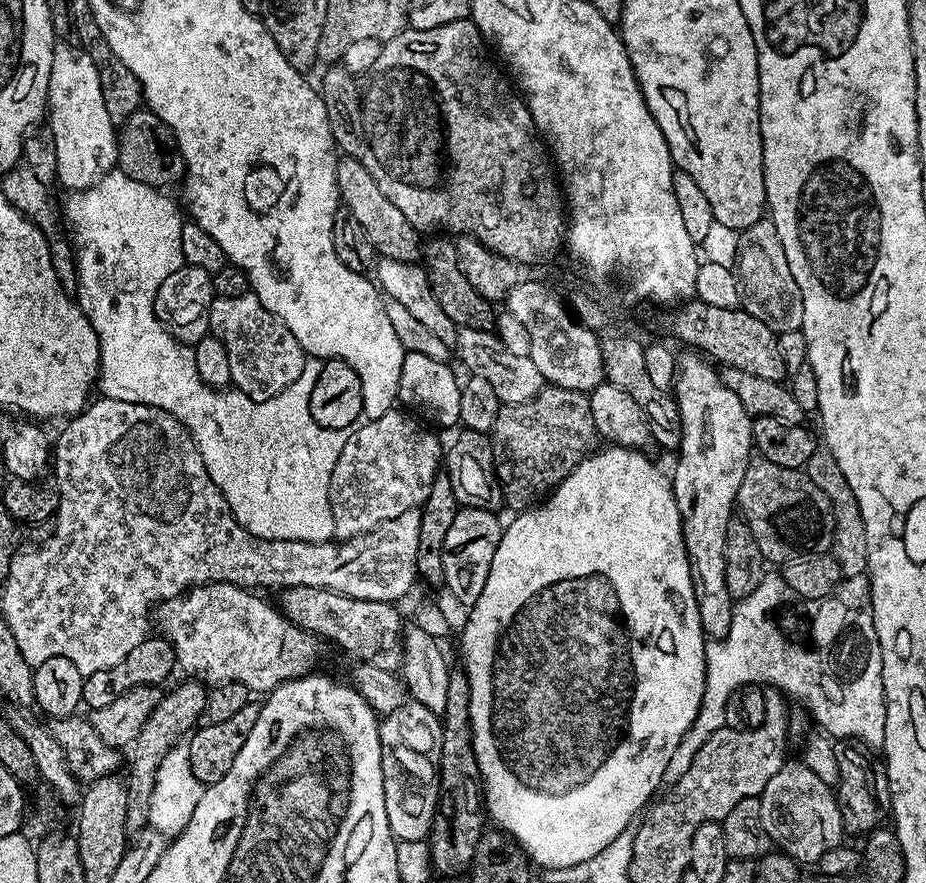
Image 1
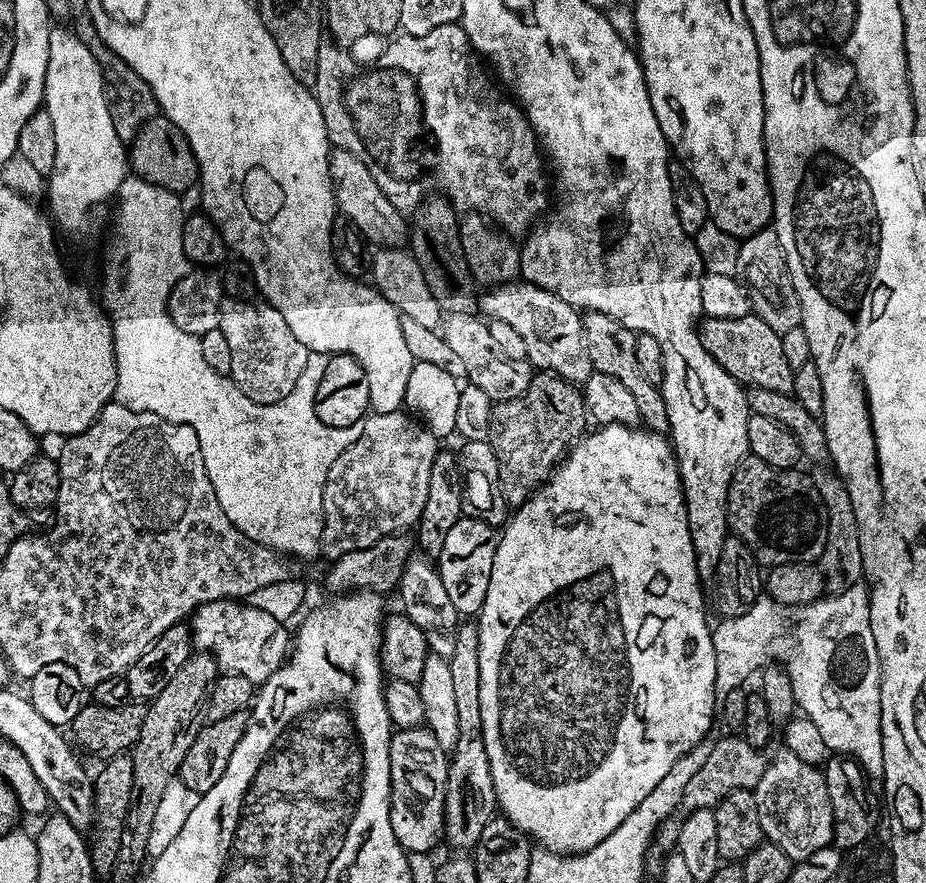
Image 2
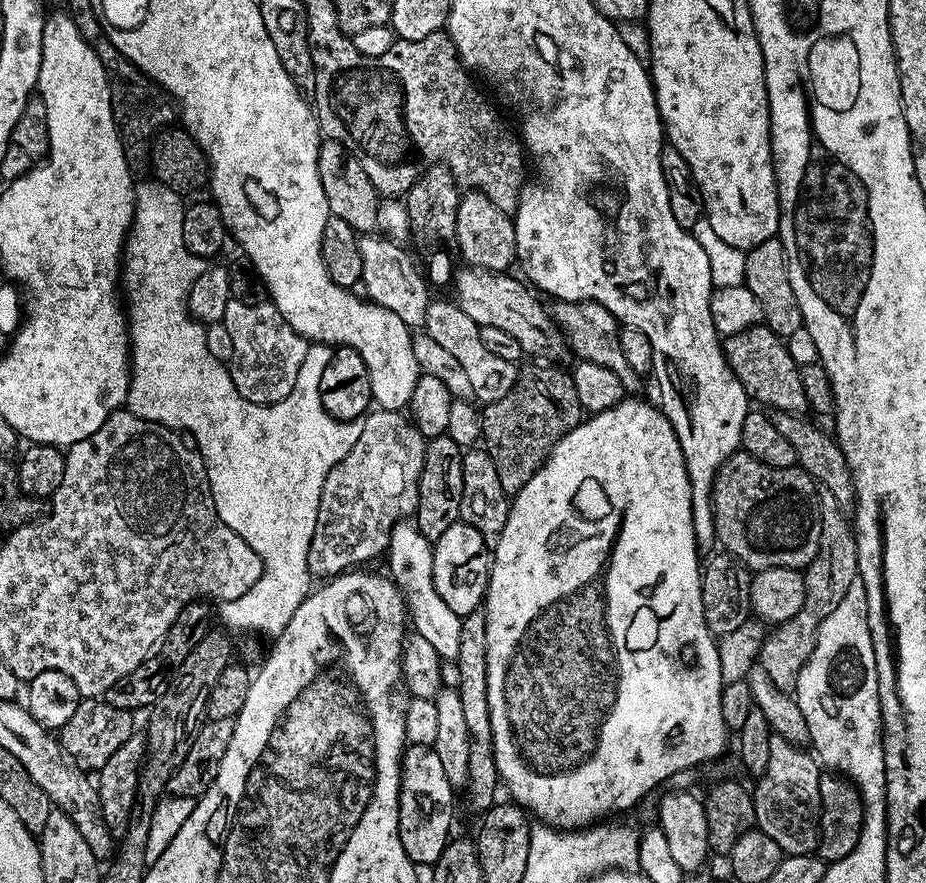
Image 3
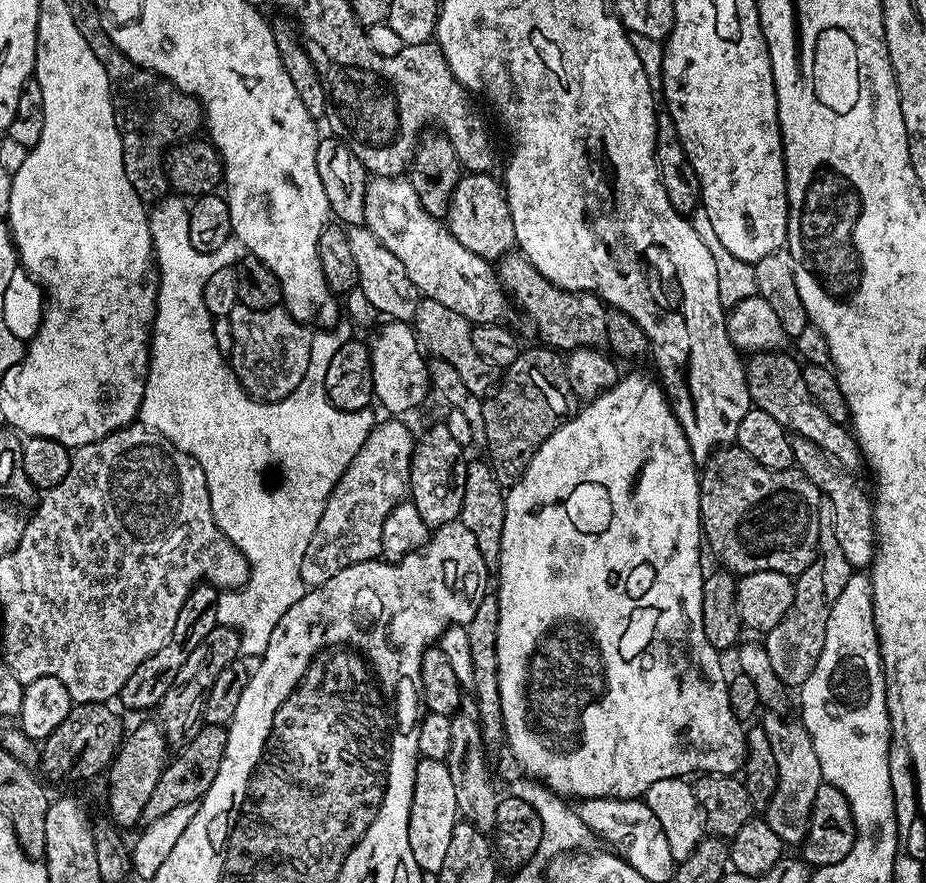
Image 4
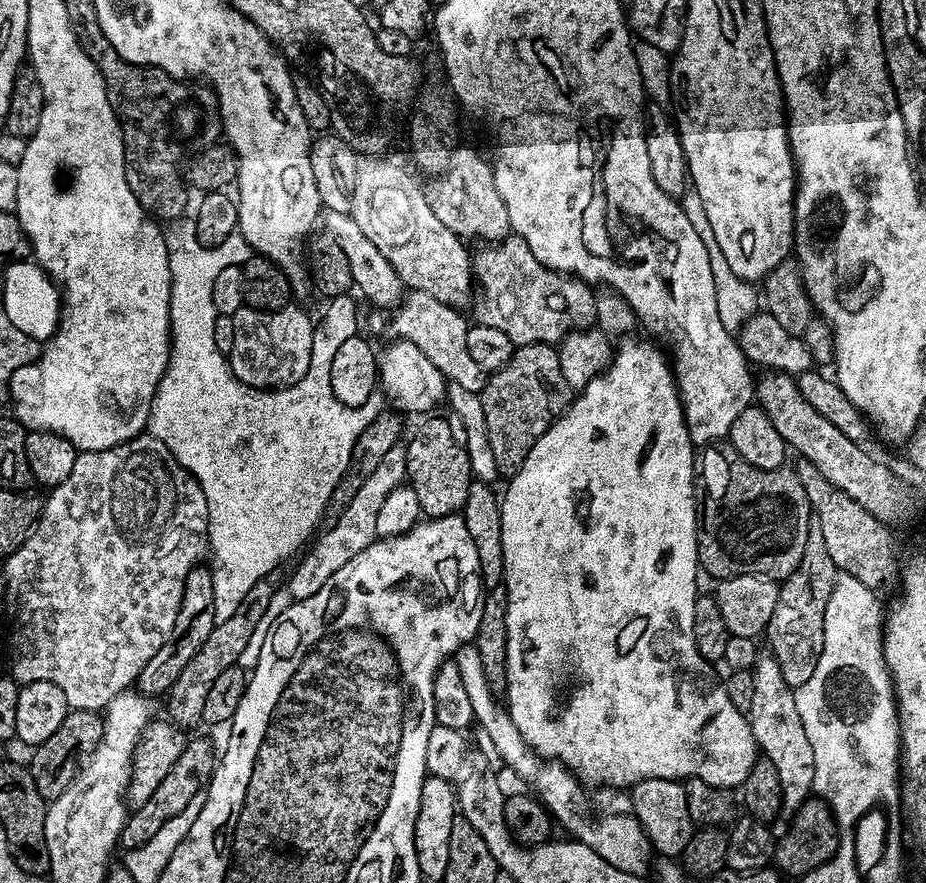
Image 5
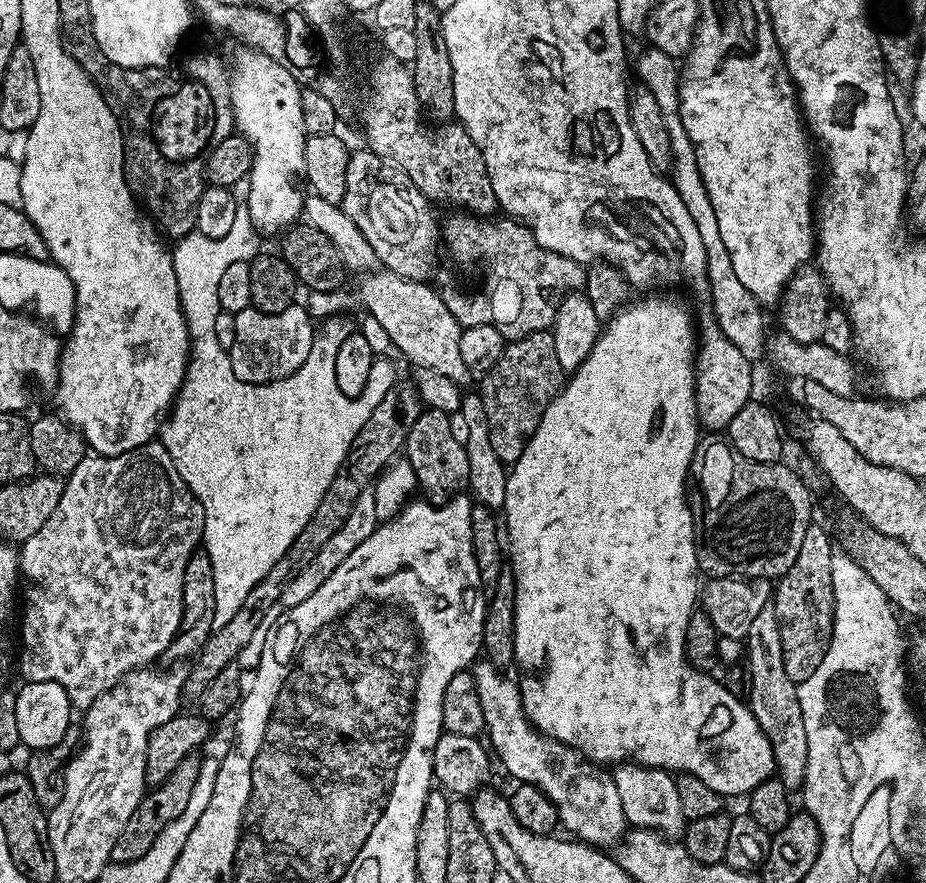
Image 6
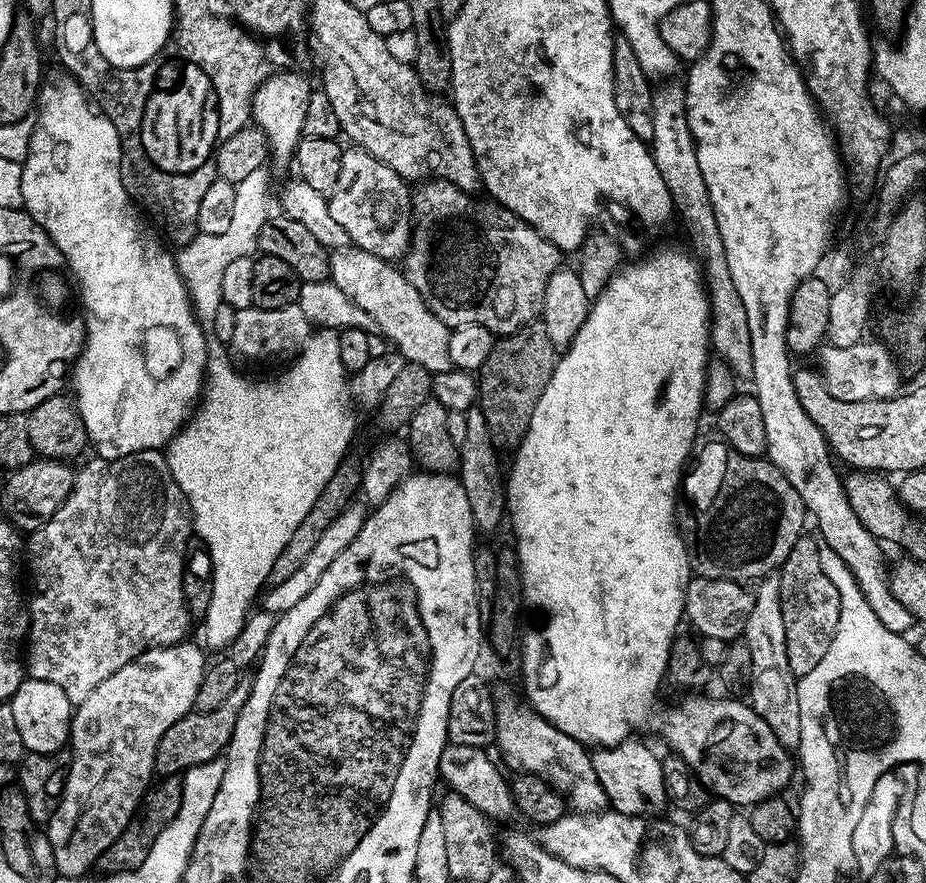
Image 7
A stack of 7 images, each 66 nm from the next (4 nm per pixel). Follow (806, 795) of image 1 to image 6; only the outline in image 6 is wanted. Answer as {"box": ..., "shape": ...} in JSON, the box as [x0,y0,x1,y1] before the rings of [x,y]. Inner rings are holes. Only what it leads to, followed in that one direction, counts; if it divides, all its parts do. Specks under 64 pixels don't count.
{"box":[746,607,808,790],"shape":[[[775,607],[764,608],[762,614],[750,622],[746,637],[746,667],[750,674],[746,703],[752,709],[758,726],[762,726],[762,734],[766,734],[772,743],[778,779],[790,790],[803,789],[808,757],[806,726],[796,693],[798,685],[790,678],[790,674],[786,674],[786,662],[782,662],[782,634]]]}

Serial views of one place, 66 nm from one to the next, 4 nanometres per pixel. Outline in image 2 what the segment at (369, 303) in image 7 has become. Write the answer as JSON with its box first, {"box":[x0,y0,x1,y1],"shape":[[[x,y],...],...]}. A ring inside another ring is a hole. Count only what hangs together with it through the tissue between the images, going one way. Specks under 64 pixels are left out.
{"box":[442,314,534,402],"shape":[[[447,314],[442,320],[442,335],[466,365],[467,383],[478,386],[493,402],[518,398],[530,386],[534,369],[527,359],[508,358],[496,347],[488,324],[476,314]]]}

